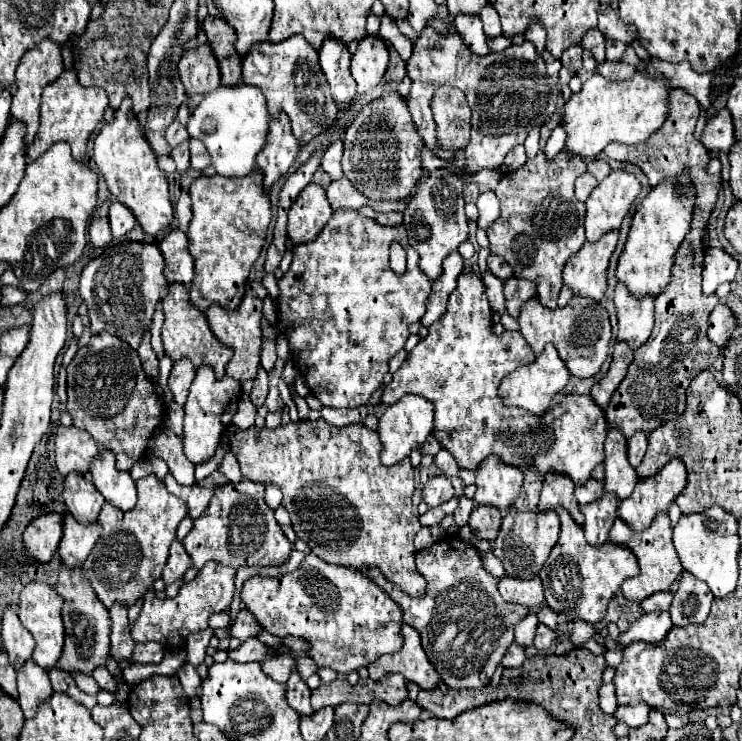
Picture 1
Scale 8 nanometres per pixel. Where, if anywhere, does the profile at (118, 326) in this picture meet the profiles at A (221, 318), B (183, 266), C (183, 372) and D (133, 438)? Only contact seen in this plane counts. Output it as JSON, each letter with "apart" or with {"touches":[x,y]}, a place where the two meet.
{"A":"apart","B":{"touches":[164,263]},"C":"apart","D":{"touches":[116,337]}}

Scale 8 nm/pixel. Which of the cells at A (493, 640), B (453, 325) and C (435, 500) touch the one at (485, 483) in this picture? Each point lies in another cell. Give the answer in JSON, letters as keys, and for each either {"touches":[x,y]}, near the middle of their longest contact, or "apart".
{"A":"apart","B":{"touches":[501,461]},"C":"apart"}

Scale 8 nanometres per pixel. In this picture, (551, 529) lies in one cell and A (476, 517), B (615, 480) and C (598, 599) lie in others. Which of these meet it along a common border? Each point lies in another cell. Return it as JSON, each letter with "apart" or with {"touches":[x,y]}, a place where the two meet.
{"A":{"touches":[499,530]},"B":"apart","C":{"touches":[555,542]}}

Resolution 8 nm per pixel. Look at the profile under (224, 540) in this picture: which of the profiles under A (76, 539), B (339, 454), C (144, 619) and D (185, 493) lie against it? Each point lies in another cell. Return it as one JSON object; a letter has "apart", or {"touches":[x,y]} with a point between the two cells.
{"A":"apart","B":{"touches":[254,481]},"C":{"touches":[219,563]},"D":{"touches":[207,505]}}

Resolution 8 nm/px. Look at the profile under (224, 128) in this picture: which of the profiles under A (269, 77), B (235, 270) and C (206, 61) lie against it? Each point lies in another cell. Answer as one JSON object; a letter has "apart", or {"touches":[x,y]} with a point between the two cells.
{"A":{"touches":[261,93]},"B":{"touches":[233,177]},"C":{"touches":[212,91]}}

